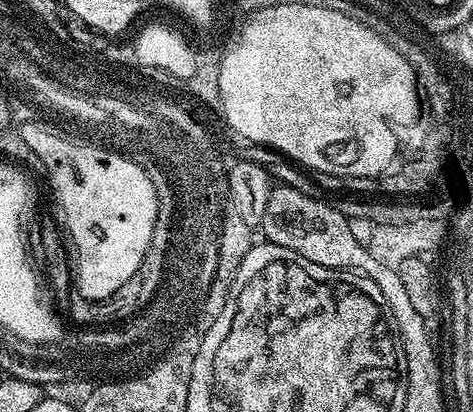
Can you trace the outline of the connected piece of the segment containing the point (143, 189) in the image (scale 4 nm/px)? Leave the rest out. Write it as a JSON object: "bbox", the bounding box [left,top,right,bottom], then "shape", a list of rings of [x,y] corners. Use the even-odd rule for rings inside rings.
{"bbox":[19,120,157,300],"shape":[[[29,120],[19,130],[19,137],[21,142],[26,143],[27,146],[35,152],[37,158],[43,162],[43,165],[47,166],[47,171],[51,174],[51,186],[57,187],[57,193],[59,197],[59,206],[61,207],[61,216],[67,218],[67,230],[69,231],[69,243],[71,245],[71,272],[74,276],[77,275],[77,284],[75,284],[75,291],[82,295],[83,298],[95,300],[101,300],[107,298],[113,294],[115,290],[119,290],[121,286],[132,275],[141,270],[141,263],[143,258],[147,254],[147,246],[151,242],[151,234],[155,230],[155,218],[157,217],[157,198],[155,194],[155,186],[151,182],[151,178],[141,169],[138,164],[130,160],[128,155],[123,154],[120,156],[120,151],[111,150],[115,152],[108,152],[108,147],[100,146],[96,148],[96,143],[85,142],[89,144],[76,144],[73,140],[68,140],[65,136],[56,136],[49,128],[44,128],[41,124],[36,124],[35,121]]]}

